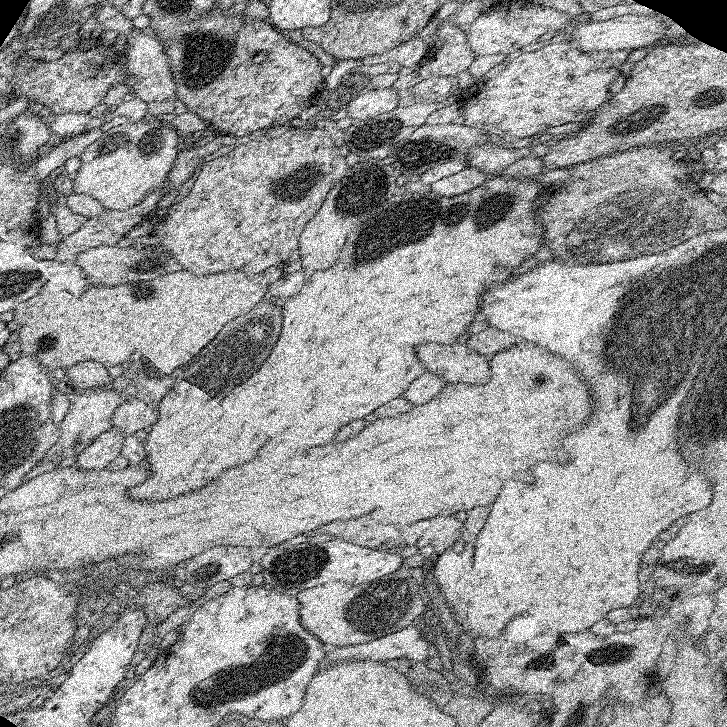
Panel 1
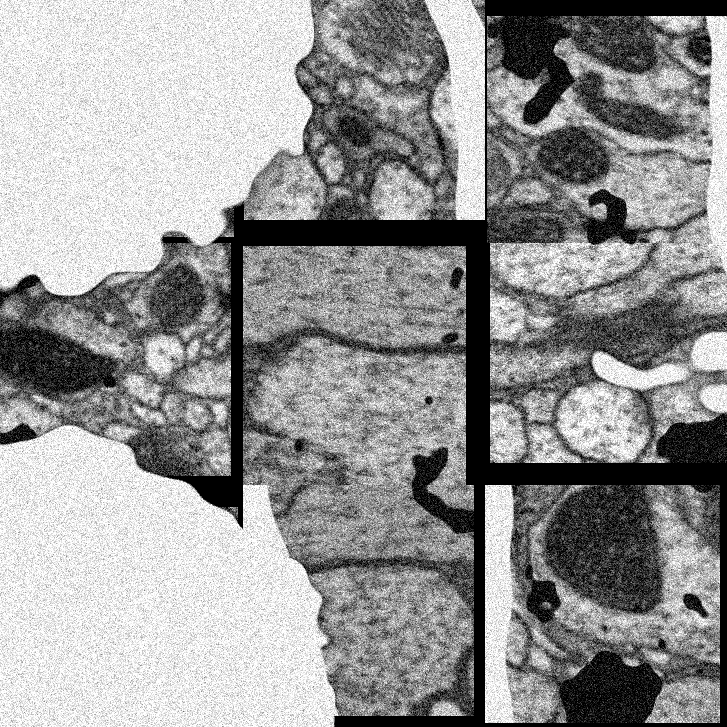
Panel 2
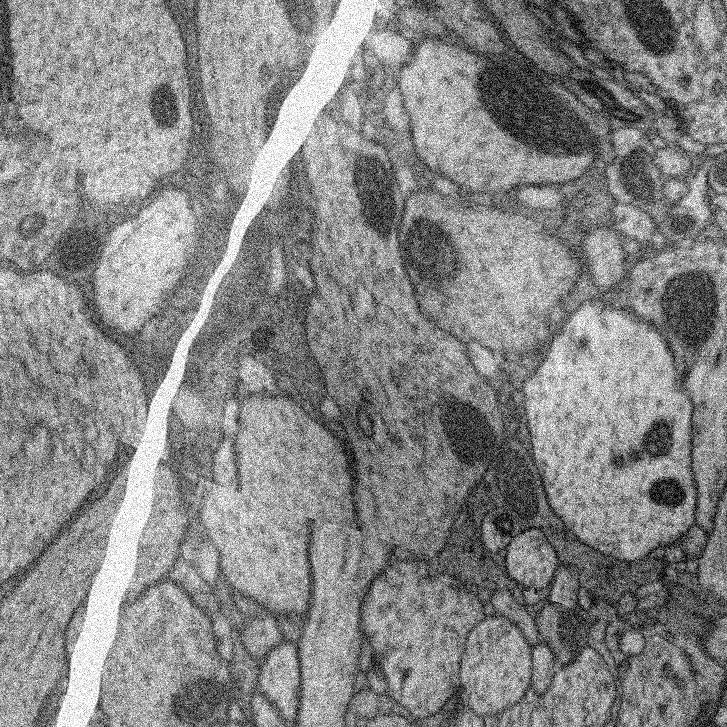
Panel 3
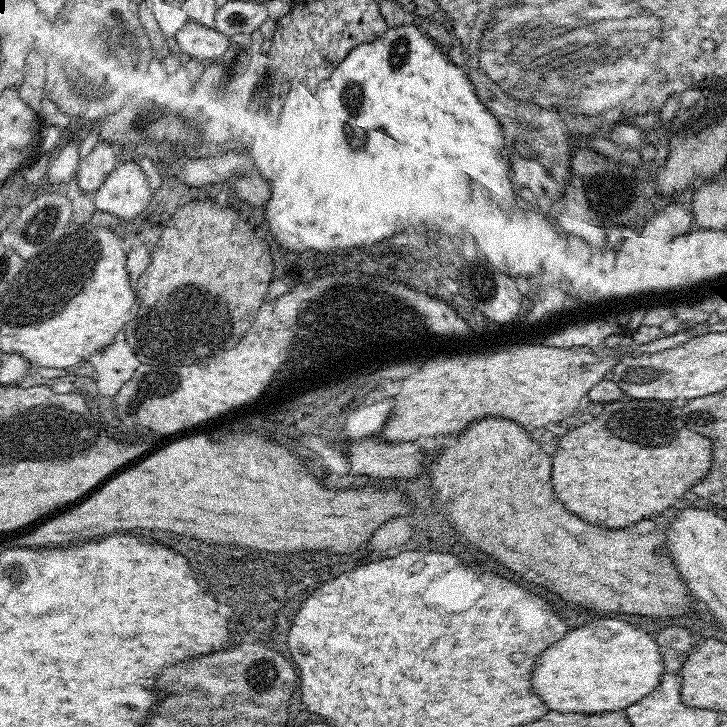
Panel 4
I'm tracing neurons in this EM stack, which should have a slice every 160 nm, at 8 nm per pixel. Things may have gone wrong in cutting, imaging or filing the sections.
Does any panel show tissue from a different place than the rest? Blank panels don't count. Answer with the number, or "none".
1

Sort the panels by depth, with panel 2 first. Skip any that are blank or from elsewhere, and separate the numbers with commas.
2, 4, 3

